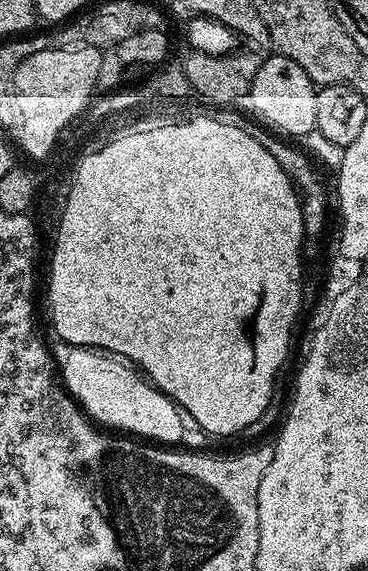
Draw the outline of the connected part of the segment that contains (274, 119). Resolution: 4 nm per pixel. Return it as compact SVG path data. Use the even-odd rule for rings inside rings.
M276 53L270 54L270 56L270 59L262 58L259 73L255 73L249 86L247 102L253 106L253 111L258 116L253 115L266 128L285 137L293 137L289 135L304 137L317 126L315 97L318 88L311 81L311 77L307 77L307 73L303 73L303 69L299 69L299 65L295 65L295 61Z

